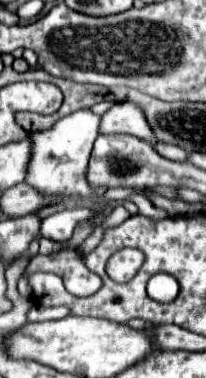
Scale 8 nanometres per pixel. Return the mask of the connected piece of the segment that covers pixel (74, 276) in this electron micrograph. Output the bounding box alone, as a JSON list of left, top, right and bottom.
[18,252,102,296]

